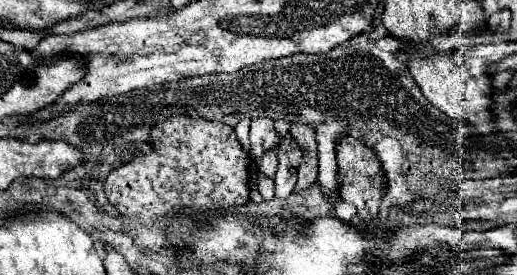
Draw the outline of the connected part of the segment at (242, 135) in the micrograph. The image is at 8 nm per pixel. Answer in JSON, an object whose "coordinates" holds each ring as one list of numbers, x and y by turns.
{"coordinates":[[244,117,236,127,234,127,234,131,236,131,236,135,238,135,238,141,242,141,242,145,244,145,244,149,250,149,250,141,248,141,248,129,250,129,250,119,248,117]]}

